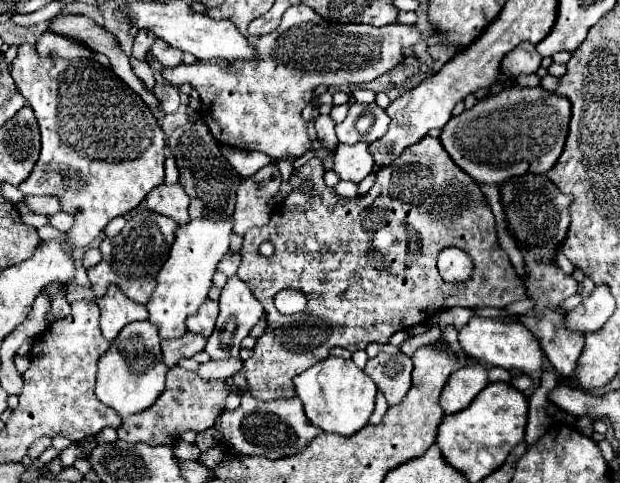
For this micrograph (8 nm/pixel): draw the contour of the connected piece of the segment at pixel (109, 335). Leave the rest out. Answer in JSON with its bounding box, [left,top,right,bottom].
[98,285,148,343]

